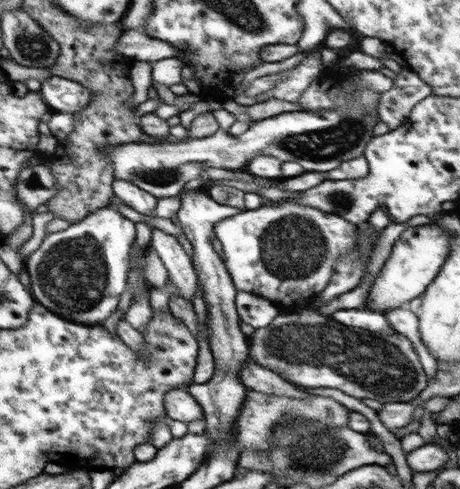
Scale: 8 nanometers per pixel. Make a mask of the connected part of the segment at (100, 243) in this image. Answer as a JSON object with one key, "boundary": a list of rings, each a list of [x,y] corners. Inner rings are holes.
{"boundary":[[[110,205],[91,212],[81,222],[71,224],[66,230],[47,234],[40,247],[24,260],[24,269],[29,273],[33,295],[41,305],[66,320],[90,326],[102,325],[116,310],[120,294],[126,288],[130,268],[129,255],[135,238],[135,223]]]}

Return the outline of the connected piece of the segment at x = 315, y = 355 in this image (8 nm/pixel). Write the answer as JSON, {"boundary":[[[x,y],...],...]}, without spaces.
{"boundary":[[[308,308],[286,310],[276,315],[264,328],[257,328],[249,338],[249,358],[277,373],[282,379],[308,388],[334,388],[356,399],[386,403],[410,402],[428,385],[428,377],[410,339],[403,334],[372,332],[334,322],[330,316]]]}

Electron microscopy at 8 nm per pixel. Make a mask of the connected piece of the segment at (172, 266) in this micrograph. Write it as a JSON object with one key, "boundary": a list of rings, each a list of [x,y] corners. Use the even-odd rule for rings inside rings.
{"boundary":[[[153,228],[150,244],[164,263],[169,279],[178,288],[180,296],[192,300],[198,291],[197,272],[193,260],[186,254],[177,237]]]}

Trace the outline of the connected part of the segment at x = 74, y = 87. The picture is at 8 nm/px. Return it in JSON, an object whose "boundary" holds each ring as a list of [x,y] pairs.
{"boundary":[[[52,76],[41,81],[40,92],[51,111],[74,113],[93,102],[93,92],[78,81]]]}

